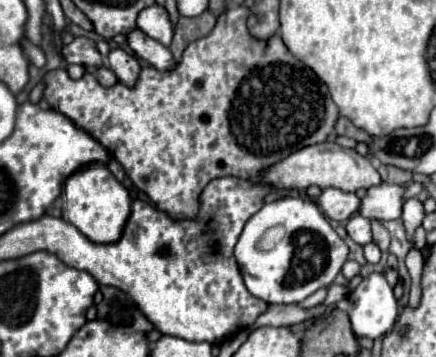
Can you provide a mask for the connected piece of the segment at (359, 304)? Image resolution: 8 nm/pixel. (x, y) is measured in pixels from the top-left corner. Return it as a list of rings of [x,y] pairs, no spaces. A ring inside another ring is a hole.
[[[368,274],[348,296],[348,316],[356,336],[380,338],[396,322],[398,300],[384,274]]]

